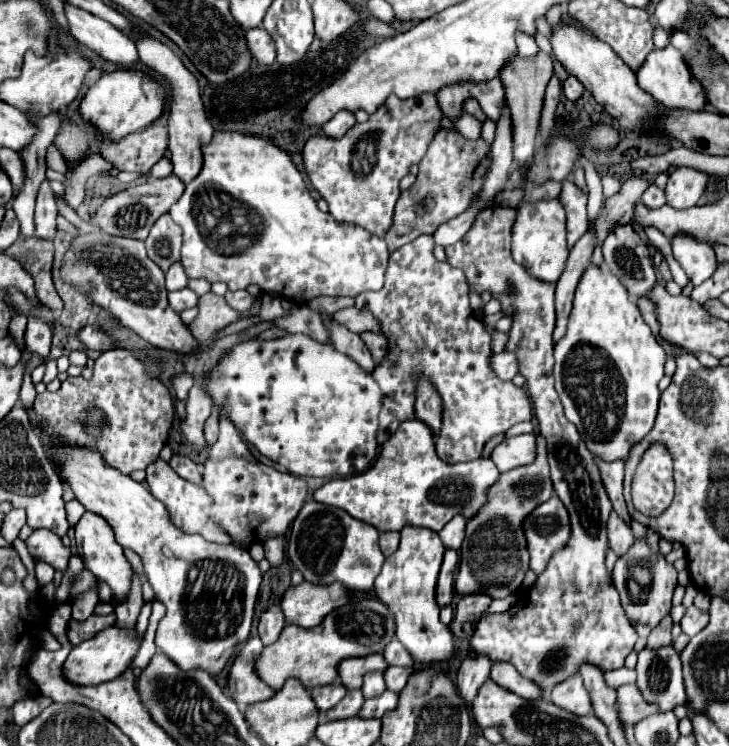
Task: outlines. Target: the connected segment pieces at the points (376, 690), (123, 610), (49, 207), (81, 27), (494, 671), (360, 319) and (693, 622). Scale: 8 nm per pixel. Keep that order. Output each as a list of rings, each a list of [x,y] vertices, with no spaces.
[[[371,672],[365,676],[365,682],[363,682],[363,698],[369,700],[373,696],[379,696],[381,692],[385,690],[385,680],[383,680],[383,674],[381,672]]]
[[[135,574],[133,576],[133,588],[131,588],[127,600],[115,606],[115,614],[117,614],[115,626],[125,628],[125,630],[133,630],[135,622],[137,622],[137,616],[139,616],[139,610],[141,610],[143,604],[145,602],[141,598],[141,582],[139,582],[139,578]]]
[[[47,180],[41,184],[39,196],[37,196],[37,208],[35,208],[35,236],[41,240],[53,240],[57,232],[57,204],[55,194],[49,188]]]
[[[65,4],[65,16],[69,22],[69,34],[83,46],[99,52],[105,60],[125,68],[131,68],[139,60],[135,42],[103,18],[73,4]]]
[[[491,660],[491,676],[489,678],[495,680],[499,686],[515,692],[517,696],[527,696],[527,700],[537,700],[543,696],[543,692],[531,680],[517,674],[517,670],[511,662]]]
[[[355,306],[337,310],[329,318],[331,318],[331,322],[335,322],[339,326],[347,326],[351,332],[357,332],[357,334],[359,332],[365,332],[365,330],[379,332],[379,322],[367,310],[359,310]]]
[[[695,606],[687,608],[687,612],[685,612],[683,620],[681,620],[681,630],[683,630],[683,634],[687,634],[687,636],[691,638],[691,636],[695,636],[697,632],[701,632],[705,626],[707,626],[707,612],[701,612],[701,610],[695,608]]]

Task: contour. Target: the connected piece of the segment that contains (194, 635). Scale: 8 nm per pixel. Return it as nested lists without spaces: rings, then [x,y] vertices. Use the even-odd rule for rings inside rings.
[[[55,444],[55,458],[75,498],[89,512],[107,520],[115,532],[115,540],[123,548],[131,548],[141,556],[149,584],[155,590],[155,600],[167,608],[157,628],[157,650],[185,672],[203,670],[211,678],[217,678],[235,656],[237,646],[249,638],[261,584],[257,562],[243,548],[207,542],[199,534],[179,530],[171,522],[163,502],[153,498],[143,484],[119,470],[107,468],[99,454]]]

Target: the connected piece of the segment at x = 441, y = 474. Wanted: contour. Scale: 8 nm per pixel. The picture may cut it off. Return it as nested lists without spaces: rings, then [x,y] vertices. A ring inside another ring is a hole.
[[[407,420],[389,440],[385,440],[379,458],[371,468],[357,476],[323,484],[313,494],[313,500],[341,508],[353,518],[375,526],[379,532],[401,530],[407,524],[439,532],[455,514],[471,518],[485,500],[485,488],[489,488],[497,476],[499,470],[491,458],[485,456],[465,464],[443,464],[435,454],[431,430],[419,420]]]

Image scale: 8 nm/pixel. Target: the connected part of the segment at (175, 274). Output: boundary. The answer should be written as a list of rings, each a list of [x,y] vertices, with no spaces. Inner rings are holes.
[[[175,264],[167,272],[167,290],[179,290],[185,286],[187,286],[187,276],[185,272],[181,272],[181,264]]]

